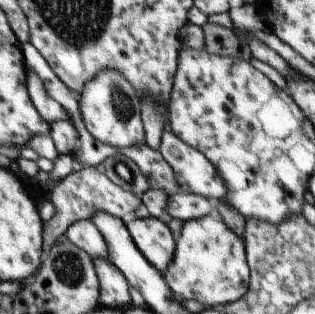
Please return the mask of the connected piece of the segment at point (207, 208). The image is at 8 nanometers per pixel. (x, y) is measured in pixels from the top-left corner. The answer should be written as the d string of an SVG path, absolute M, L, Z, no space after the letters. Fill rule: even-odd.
M180 193L168 199L167 212L172 218L178 217L186 221L215 214L213 201L201 195Z

